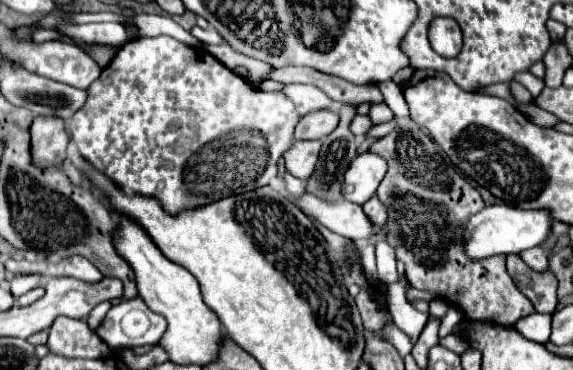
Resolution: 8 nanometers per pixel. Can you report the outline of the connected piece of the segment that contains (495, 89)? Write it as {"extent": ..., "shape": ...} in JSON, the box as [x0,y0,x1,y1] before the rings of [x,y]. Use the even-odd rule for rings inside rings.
{"extent":[479,83,515,105],"shape":[[[501,83],[501,85],[487,85],[487,87],[481,87],[479,93],[487,93],[487,95],[497,95],[497,97],[503,97],[507,99],[509,103],[515,105],[513,97],[511,97],[511,91],[509,91],[509,83]]]}

